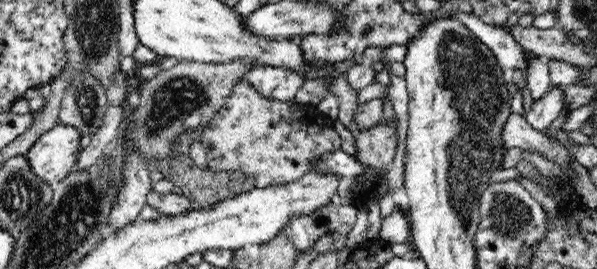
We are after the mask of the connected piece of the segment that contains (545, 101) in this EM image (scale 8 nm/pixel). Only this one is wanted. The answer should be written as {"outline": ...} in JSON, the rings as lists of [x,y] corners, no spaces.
{"outline":[[[554,85],[556,88],[549,88],[542,97],[534,101],[530,111],[523,115],[523,118],[534,128],[545,130],[563,108],[564,98],[562,90],[557,87],[561,85]]]}

